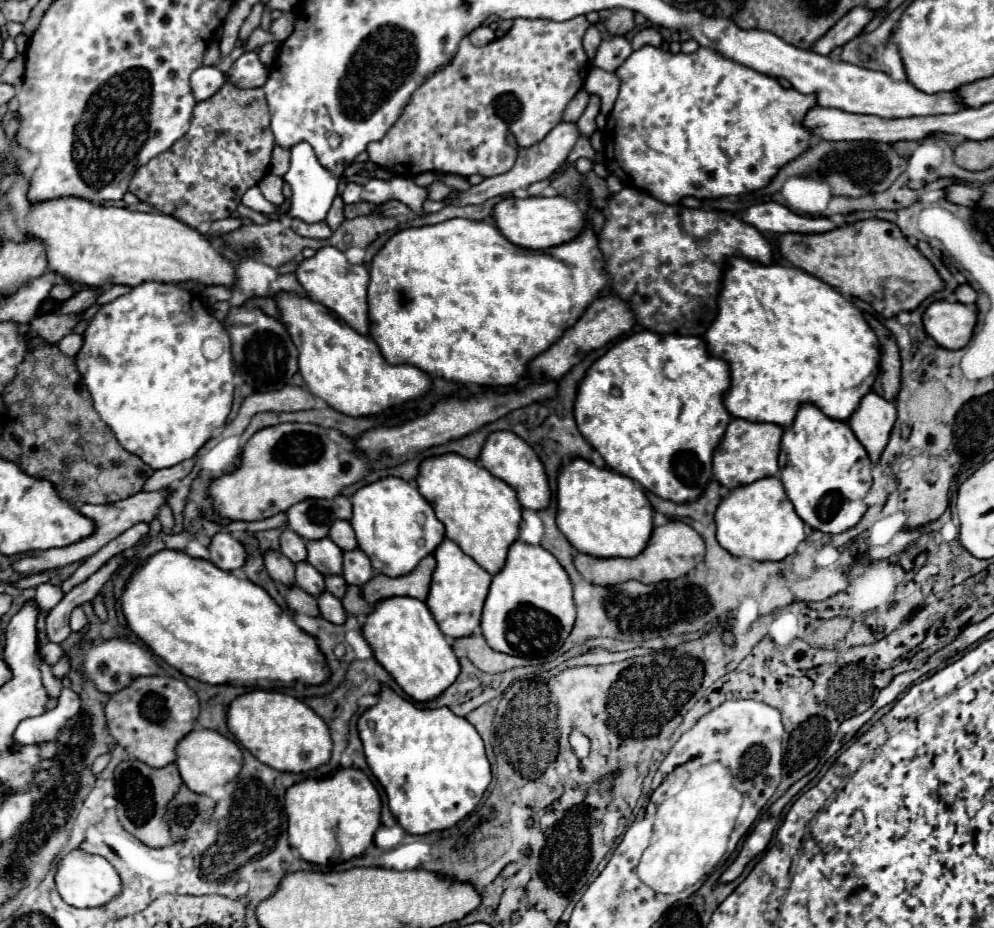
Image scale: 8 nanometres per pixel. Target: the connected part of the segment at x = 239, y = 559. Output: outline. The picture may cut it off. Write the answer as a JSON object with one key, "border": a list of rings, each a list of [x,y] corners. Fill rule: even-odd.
{"border":[[[217,533],[211,541],[211,563],[223,571],[237,571],[245,565],[247,553],[243,545],[229,533]]]}

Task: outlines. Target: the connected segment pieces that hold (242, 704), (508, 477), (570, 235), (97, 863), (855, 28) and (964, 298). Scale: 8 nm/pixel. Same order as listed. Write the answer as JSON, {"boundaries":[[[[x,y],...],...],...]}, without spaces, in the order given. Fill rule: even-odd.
{"boundaries":[[[[257,689],[237,697],[229,707],[227,725],[245,749],[281,773],[307,773],[331,759],[333,739],[327,723],[303,701],[279,691]]],[[[511,431],[491,433],[479,455],[479,465],[485,467],[497,479],[503,479],[509,487],[513,487],[517,491],[519,503],[525,509],[543,511],[549,507],[551,491],[549,491],[545,467],[541,465],[541,459],[537,457],[537,453],[533,453],[533,449],[529,449],[529,445],[525,445],[525,441],[521,441],[521,437],[517,437],[515,433],[511,433]]],[[[557,195],[557,197],[527,197],[527,199],[507,197],[495,205],[493,217],[495,217],[497,229],[511,243],[525,247],[525,249],[537,249],[537,251],[577,239],[587,225],[587,215],[579,209],[579,205],[571,199],[561,197],[561,195]]],[[[81,849],[67,853],[57,867],[55,887],[65,903],[85,909],[85,907],[101,907],[107,905],[113,897],[121,895],[121,877],[115,867],[101,855],[91,855]]],[[[865,7],[851,9],[841,21],[837,21],[837,25],[833,25],[833,29],[829,29],[829,33],[825,33],[825,37],[817,39],[811,49],[819,55],[829,55],[835,47],[843,47],[847,41],[857,37],[861,29],[873,19],[873,15],[875,13]]],[[[969,283],[959,285],[957,291],[955,291],[955,295],[957,295],[959,303],[965,303],[965,305],[975,305],[977,303],[977,291]]]]}

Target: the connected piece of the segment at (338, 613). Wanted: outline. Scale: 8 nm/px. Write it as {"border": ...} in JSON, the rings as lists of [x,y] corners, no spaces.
{"border":[[[325,591],[319,597],[319,611],[321,611],[321,617],[325,617],[327,621],[333,621],[335,625],[343,625],[347,621],[347,613],[345,613],[341,601],[337,597],[333,597],[329,591]]]}

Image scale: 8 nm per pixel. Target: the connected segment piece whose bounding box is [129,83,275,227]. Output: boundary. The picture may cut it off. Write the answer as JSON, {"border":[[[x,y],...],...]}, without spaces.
{"border":[[[225,83],[213,97],[195,105],[191,127],[185,137],[181,137],[165,153],[153,157],[147,165],[135,171],[129,191],[141,201],[153,205],[165,215],[183,221],[189,227],[197,227],[201,221],[225,219],[237,209],[237,205],[241,203],[241,195],[265,177],[273,145],[275,143],[269,129],[269,111],[263,89],[237,89],[235,85]]]}

